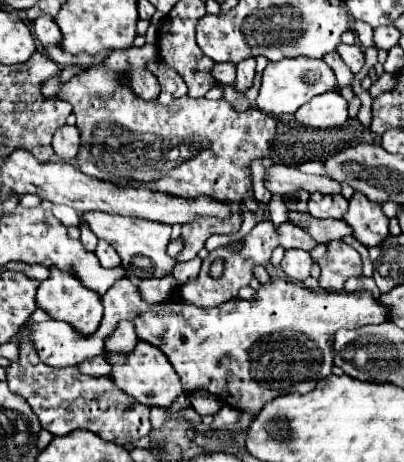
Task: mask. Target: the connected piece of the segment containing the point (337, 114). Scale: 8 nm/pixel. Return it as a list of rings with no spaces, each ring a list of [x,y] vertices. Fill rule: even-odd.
[[[325,93],[317,99],[311,99],[299,111],[295,111],[295,119],[305,127],[315,129],[335,129],[347,123],[347,101],[339,93]]]

